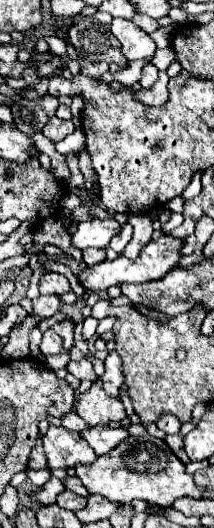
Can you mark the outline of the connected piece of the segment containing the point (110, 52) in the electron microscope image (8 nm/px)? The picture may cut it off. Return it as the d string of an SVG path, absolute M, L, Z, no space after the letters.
M84 17L70 27L68 39L74 45L74 49L84 55L82 59L86 61L92 63L104 61L108 65L116 63L120 67L128 65L128 61L120 53L120 41L110 33L108 21L94 25L90 17Z

